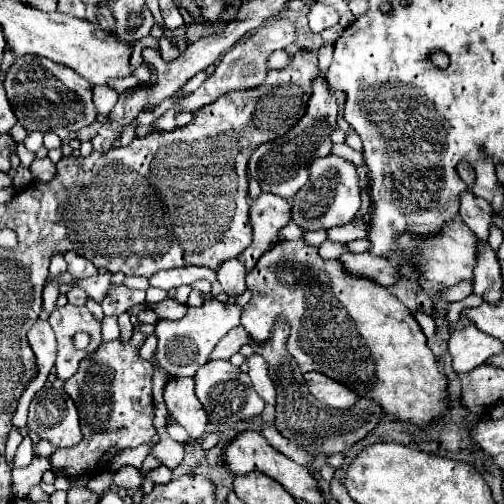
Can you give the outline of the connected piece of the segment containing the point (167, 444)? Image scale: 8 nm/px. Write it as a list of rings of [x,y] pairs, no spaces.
[[[161,432],[159,444],[153,446],[153,450],[151,450],[151,454],[157,456],[163,462],[163,466],[167,466],[171,470],[179,466],[179,462],[183,460],[183,452],[185,452],[185,446],[175,442],[175,440],[171,440],[167,432]]]

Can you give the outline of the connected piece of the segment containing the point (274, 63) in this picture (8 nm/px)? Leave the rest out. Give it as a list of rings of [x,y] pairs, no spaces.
[[[284,50],[275,51],[268,60],[269,69],[281,69],[287,66],[291,57]]]

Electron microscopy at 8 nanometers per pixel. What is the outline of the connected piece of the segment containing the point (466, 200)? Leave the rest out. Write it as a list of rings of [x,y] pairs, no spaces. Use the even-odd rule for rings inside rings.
[[[463,192],[461,194],[459,216],[469,226],[469,230],[475,232],[475,236],[479,240],[487,240],[489,238],[491,214],[493,214],[493,208],[491,208],[491,204],[487,200],[477,198],[471,192]]]

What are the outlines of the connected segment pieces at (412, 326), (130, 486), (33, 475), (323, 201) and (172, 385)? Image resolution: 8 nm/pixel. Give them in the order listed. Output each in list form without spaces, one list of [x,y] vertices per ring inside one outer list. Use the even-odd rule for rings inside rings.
[[[299,238],[299,240],[281,240],[281,242],[277,242],[275,246],[271,246],[271,248],[259,258],[259,262],[257,262],[255,268],[253,268],[253,272],[247,274],[247,280],[245,280],[245,282],[247,282],[247,286],[251,288],[251,300],[249,300],[249,304],[245,306],[245,310],[243,310],[243,314],[241,314],[241,324],[243,324],[243,328],[249,332],[249,336],[251,336],[255,342],[265,342],[265,334],[271,334],[273,324],[275,324],[277,320],[285,320],[285,322],[289,324],[289,328],[291,328],[291,334],[289,334],[289,340],[287,340],[287,352],[293,356],[293,360],[295,360],[297,366],[301,368],[301,372],[311,372],[311,370],[323,372],[325,376],[329,376],[329,378],[345,384],[347,388],[353,388],[359,396],[371,396],[373,400],[377,400],[379,404],[383,404],[383,408],[385,408],[387,414],[397,416],[401,422],[413,422],[413,424],[425,426],[425,424],[433,422],[435,418],[439,418],[439,416],[443,416],[443,414],[447,412],[447,406],[445,406],[445,402],[443,402],[445,392],[447,392],[447,378],[439,372],[439,368],[437,368],[437,358],[435,358],[435,354],[429,350],[427,338],[425,338],[421,326],[417,324],[413,312],[411,312],[403,302],[399,302],[397,296],[393,296],[385,286],[375,284],[375,282],[369,280],[369,278],[361,278],[361,276],[357,276],[357,274],[345,272],[343,264],[341,264],[339,260],[323,260],[323,258],[319,256],[319,248],[305,244],[301,238]]]
[[[123,466],[119,468],[115,474],[113,474],[113,482],[115,486],[119,488],[125,488],[127,492],[137,492],[139,486],[143,484],[143,478],[141,478],[141,472],[135,468],[135,466]]]
[[[33,458],[33,462],[25,468],[13,468],[11,470],[11,482],[13,482],[13,496],[17,500],[23,500],[29,496],[31,488],[39,484],[41,476],[47,470],[55,470],[55,466],[47,458]]]
[[[329,154],[325,158],[311,162],[309,182],[297,192],[293,200],[293,222],[305,230],[329,230],[333,226],[343,226],[351,222],[361,206],[361,184],[355,164],[341,156]]]
[[[171,378],[165,386],[163,398],[173,420],[177,420],[191,434],[191,438],[201,438],[205,434],[209,420],[195,396],[193,378]]]

